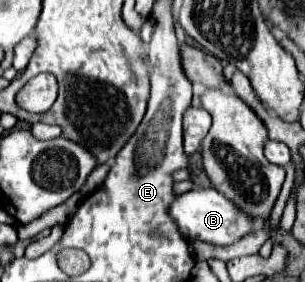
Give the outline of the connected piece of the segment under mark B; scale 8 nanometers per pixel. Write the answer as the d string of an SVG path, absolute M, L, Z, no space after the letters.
M194 188L190 192L178 194L170 204L168 214L188 242L202 240L216 246L230 246L232 242L252 232L254 226L252 218L246 220L244 214L238 214L238 210L234 210L234 206L230 206L230 202L226 202L226 198L222 198L222 194L218 194L218 190L214 188Z

